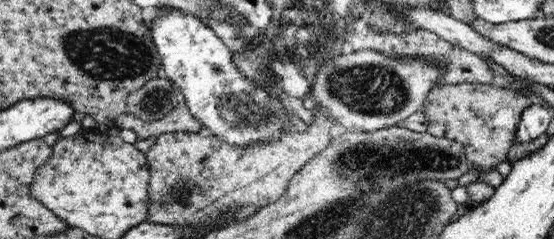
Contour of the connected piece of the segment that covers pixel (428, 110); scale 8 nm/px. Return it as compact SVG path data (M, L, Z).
M464 82L433 86L420 110L425 115L430 135L457 141L465 147L468 170L489 171L509 162L508 149L516 142L512 129L532 102L536 101L511 88Z

